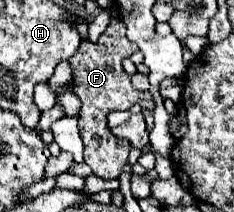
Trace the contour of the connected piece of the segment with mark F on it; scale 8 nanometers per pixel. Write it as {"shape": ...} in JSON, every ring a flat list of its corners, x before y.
{"shape":[[113,17,97,43,81,41,79,51,69,59,73,67,73,91,81,97,79,129,81,129,83,145,85,145,85,163,101,179,119,179,131,149,131,143,127,139,117,139,109,131,107,113,115,109,131,109,133,105,141,105,141,109,155,109,153,95,149,91,141,93,133,89,131,79,121,65,121,61,125,57,131,57,135,51,137,51,135,43,131,43,125,35,123,21]]}

